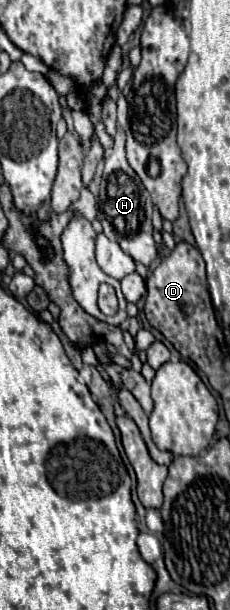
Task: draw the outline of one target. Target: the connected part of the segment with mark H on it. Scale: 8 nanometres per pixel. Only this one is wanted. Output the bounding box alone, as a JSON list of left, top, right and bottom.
[98,94,158,266]

